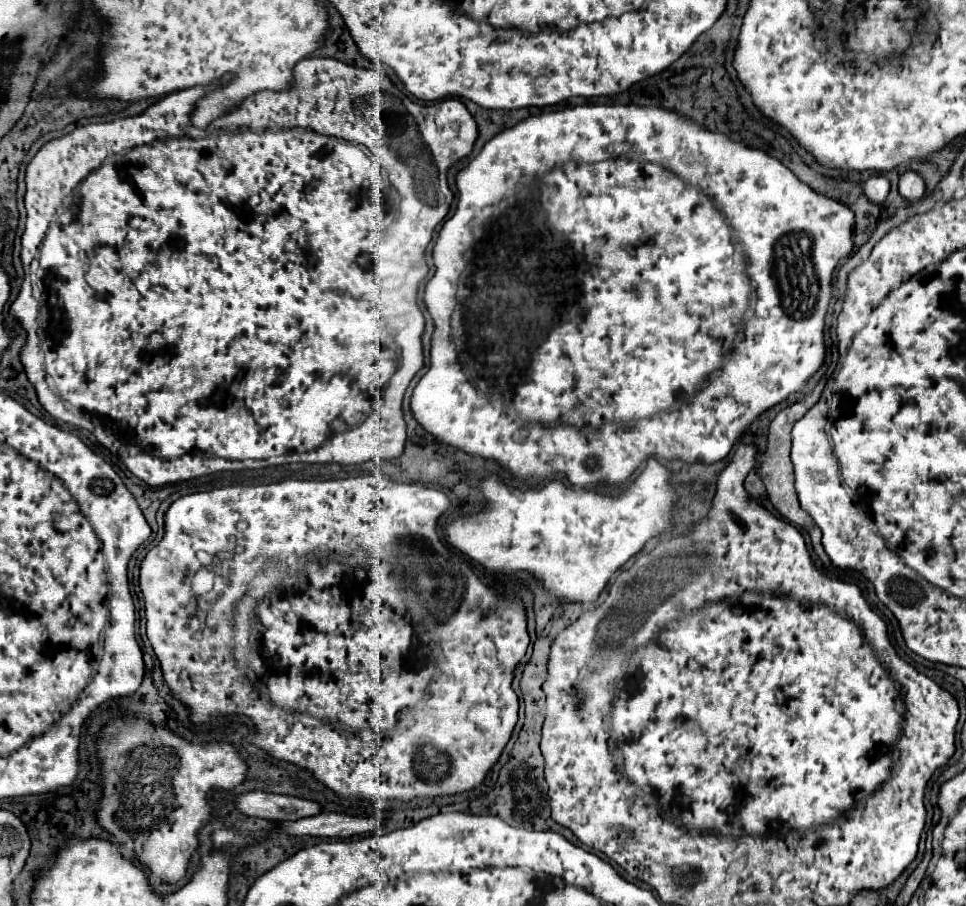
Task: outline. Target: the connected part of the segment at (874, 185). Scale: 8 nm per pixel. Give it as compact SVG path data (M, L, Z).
M873 175L873 177L869 177L869 179L865 181L863 193L865 193L865 197L867 197L871 203L881 205L881 203L887 199L887 195L889 195L889 181L887 181L883 175Z

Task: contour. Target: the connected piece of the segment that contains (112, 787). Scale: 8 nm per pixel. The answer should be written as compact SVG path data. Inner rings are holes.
M119 719L109 723L103 731L103 745L97 743L103 763L103 799L97 817L101 825L113 835L115 845L125 855L135 855L147 863L151 871L167 883L185 883L187 863L197 851L197 831L211 819L209 799L213 791L227 791L243 783L247 765L239 759L229 743L191 745L165 727L149 725L143 719Z

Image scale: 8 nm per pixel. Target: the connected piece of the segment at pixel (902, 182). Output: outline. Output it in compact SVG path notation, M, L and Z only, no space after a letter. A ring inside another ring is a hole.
M913 171L903 173L901 179L899 179L899 195L909 203L915 203L915 201L923 199L923 195L925 195L923 179Z

